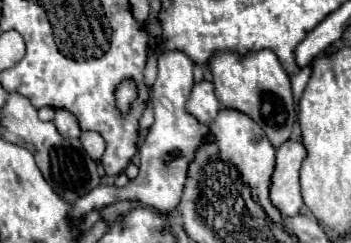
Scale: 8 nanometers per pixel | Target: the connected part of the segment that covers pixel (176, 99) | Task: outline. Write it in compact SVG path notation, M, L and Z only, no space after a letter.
M161 51L159 73L153 85L155 123L139 147L139 175L121 189L115 189L113 185L95 187L73 203L71 219L81 219L81 215L87 215L93 209L105 209L119 201L139 201L159 211L173 211L179 205L189 159L193 159L193 151L197 151L197 143L201 143L201 135L205 135L205 125L197 123L191 115L185 115L185 99L189 99L193 83L193 61L183 51Z

